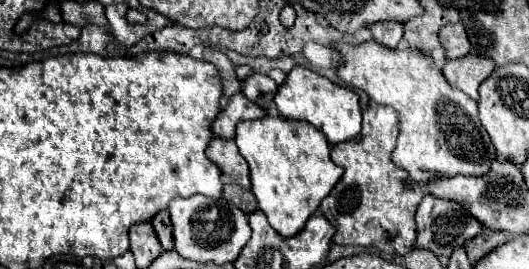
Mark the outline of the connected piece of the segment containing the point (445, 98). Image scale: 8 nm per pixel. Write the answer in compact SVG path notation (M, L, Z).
M376 42L358 46L336 44L342 56L338 76L344 84L360 88L370 100L392 106L400 114L400 136L392 162L406 170L418 184L428 180L452 178L458 174L484 176L496 158L494 144L478 122L478 106L466 94L454 90L432 58L414 54L414 50L390 50Z

